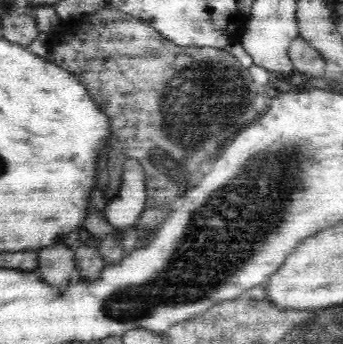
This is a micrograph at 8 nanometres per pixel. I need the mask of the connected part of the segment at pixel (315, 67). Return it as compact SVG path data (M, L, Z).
M298 36L292 40L287 53L294 64L294 69L305 78L324 76L325 60L302 37Z

